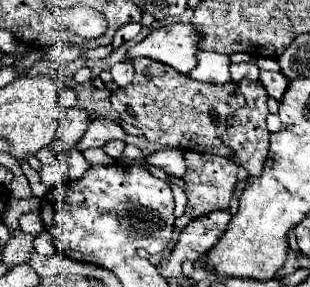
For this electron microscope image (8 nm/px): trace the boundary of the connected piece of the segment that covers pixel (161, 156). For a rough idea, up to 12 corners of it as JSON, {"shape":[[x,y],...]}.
{"shape":[[162,149],[146,161],[168,175],[182,177],[186,163],[180,149]]}

